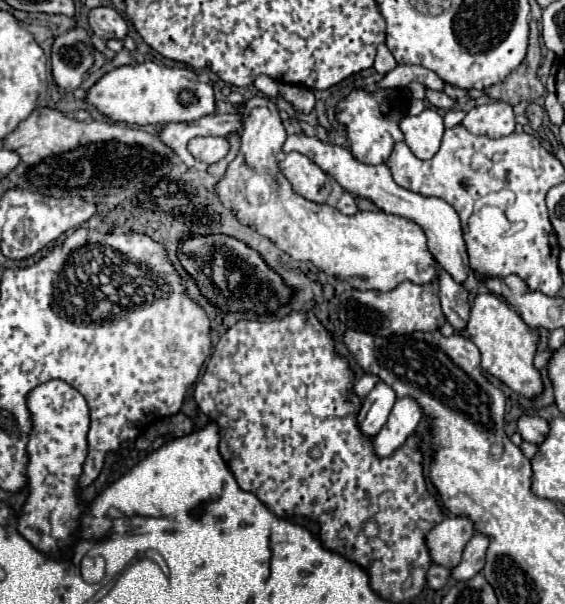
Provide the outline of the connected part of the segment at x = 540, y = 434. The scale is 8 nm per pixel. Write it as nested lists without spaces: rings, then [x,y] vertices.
[[[523,414],[517,420],[517,432],[521,434],[523,440],[527,440],[531,444],[541,444],[541,438],[545,438],[545,434],[549,432],[549,424],[547,424],[547,420],[543,420],[539,416]]]

